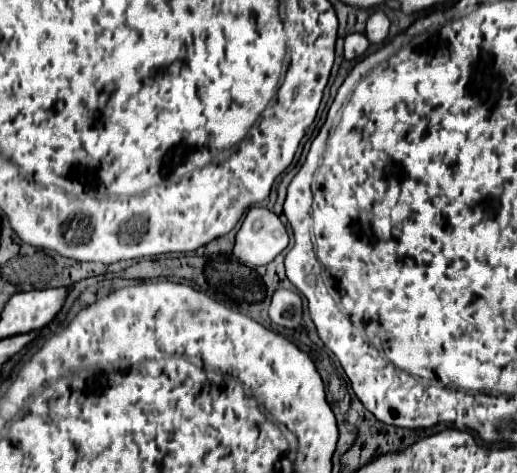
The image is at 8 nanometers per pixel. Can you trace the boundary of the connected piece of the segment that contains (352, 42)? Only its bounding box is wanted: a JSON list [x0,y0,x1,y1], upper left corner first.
[345,33,367,61]

